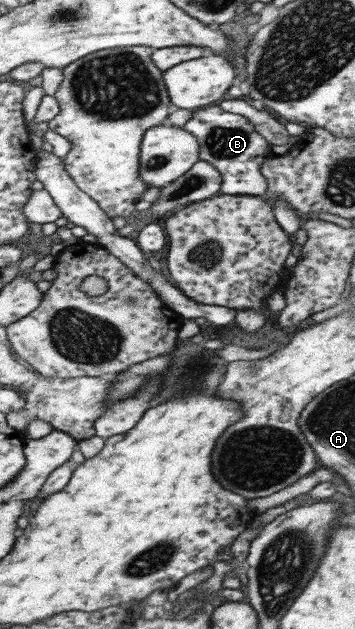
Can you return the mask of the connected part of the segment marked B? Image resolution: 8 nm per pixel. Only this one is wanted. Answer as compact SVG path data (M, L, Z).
M212 105L196 109L183 128L197 136L201 146L201 160L213 163L219 168L223 178L223 194L265 198L269 186L263 175L262 165L267 159L273 157L273 149L269 140L257 132L255 124L249 118L229 113L219 105Z

